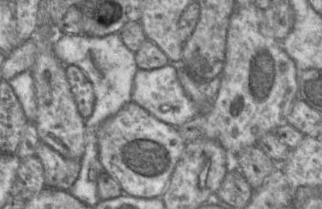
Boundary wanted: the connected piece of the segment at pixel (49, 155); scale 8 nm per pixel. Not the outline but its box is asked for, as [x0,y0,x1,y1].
[35,141,81,190]

